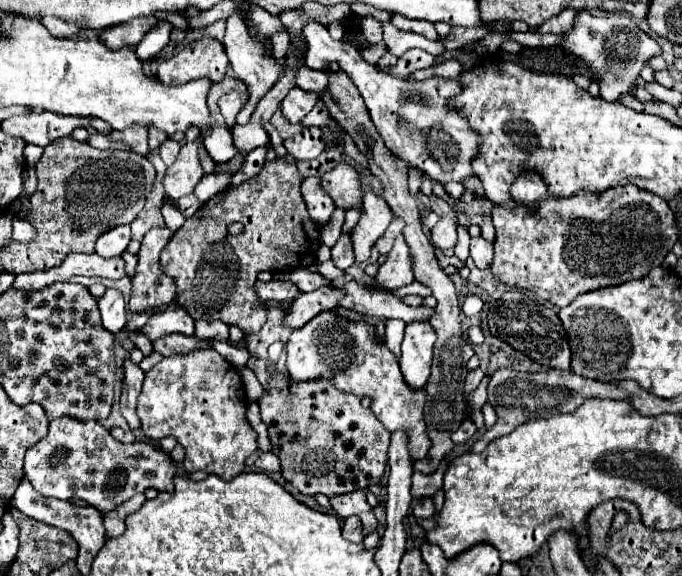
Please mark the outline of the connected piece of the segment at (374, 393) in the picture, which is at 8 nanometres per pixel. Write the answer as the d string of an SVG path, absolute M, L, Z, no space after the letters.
M320 312L308 324L294 330L288 344L286 370L290 380L330 380L336 388L354 392L356 396L368 396L372 400L370 408L378 420L390 430L402 430L408 436L408 452L412 460L422 460L432 440L426 432L424 406L428 402L426 388L410 388L404 384L404 376L398 366L398 358L384 340L378 338L376 326L368 322L354 322L338 316L336 312Z

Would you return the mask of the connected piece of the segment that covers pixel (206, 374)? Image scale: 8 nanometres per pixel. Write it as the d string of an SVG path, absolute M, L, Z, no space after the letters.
M214 348L190 352L188 356L174 354L162 358L150 372L146 372L142 392L138 396L138 418L142 422L142 430L150 440L160 440L164 436L174 436L178 444L184 446L186 458L184 468L186 472L198 472L206 470L208 474L222 476L226 480L238 476L246 468L246 458L258 450L258 434L250 426L246 418L246 392L242 384L240 372L234 372L232 364L218 354Z

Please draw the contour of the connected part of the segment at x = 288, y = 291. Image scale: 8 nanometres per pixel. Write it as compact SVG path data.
M258 280L254 284L254 290L256 296L260 296L260 300L276 300L276 302L294 300L300 294L298 286L292 280L270 280L270 282Z

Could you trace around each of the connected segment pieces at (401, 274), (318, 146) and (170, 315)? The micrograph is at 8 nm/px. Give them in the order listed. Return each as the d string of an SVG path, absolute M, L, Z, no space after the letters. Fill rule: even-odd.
M398 236L394 248L388 254L388 260L380 266L376 280L384 290L396 290L414 282L414 258L404 236Z
M318 126L302 128L300 134L284 140L284 148L296 160L314 160L314 158L318 158L326 150L324 132Z
M166 310L160 314L154 314L150 322L144 326L144 334L154 342L164 334L170 332L182 332L186 336L194 336L194 320L188 316L186 310Z

